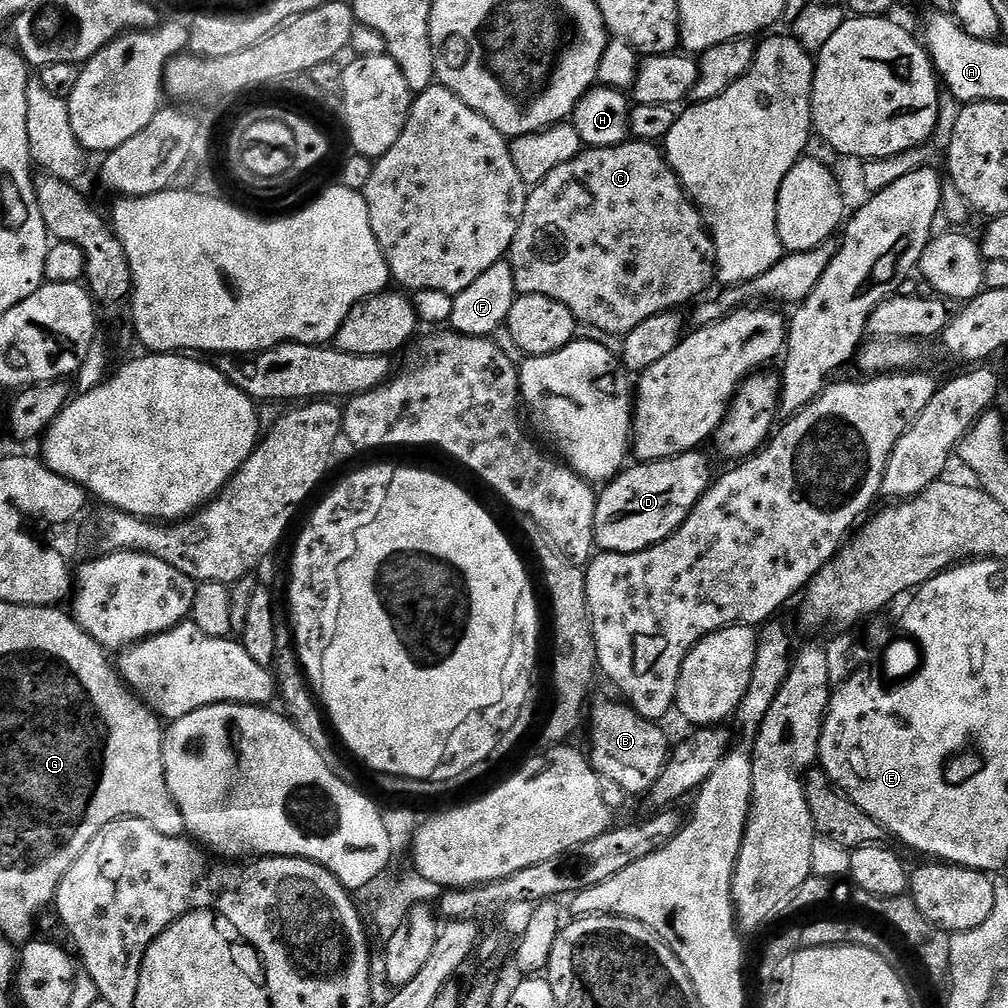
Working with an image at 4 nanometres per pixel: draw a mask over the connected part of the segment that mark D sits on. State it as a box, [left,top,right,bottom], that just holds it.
[594,450,714,556]

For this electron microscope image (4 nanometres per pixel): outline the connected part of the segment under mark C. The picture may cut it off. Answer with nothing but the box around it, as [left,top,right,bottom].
[506,138,716,337]

